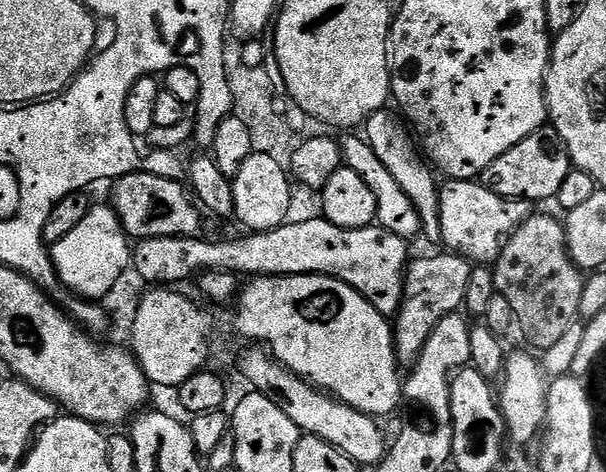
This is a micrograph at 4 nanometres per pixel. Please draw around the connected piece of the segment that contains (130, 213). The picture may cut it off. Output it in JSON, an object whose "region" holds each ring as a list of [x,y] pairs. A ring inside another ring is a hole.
{"region":[[[136,172],[124,178],[114,179],[109,204],[117,212],[123,230],[132,240],[144,238],[189,238],[200,233],[200,207],[189,193],[188,187],[174,182],[171,178],[162,178],[159,174]],[[188,194],[188,195],[187,195]]]}

